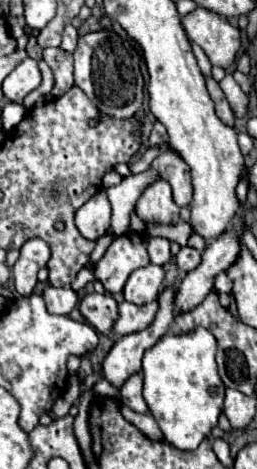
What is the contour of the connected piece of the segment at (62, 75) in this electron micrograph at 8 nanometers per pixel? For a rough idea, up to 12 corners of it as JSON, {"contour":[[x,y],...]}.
{"contour":[[47,47],[43,61],[55,75],[51,99],[73,87],[73,55]]}

